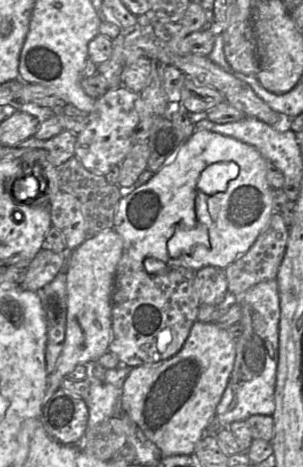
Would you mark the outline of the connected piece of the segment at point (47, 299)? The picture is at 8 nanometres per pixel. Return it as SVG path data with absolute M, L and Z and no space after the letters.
M62 271L52 282L38 292L46 314L47 347L46 370L51 374L57 368L57 361L64 347L67 322L67 275Z

